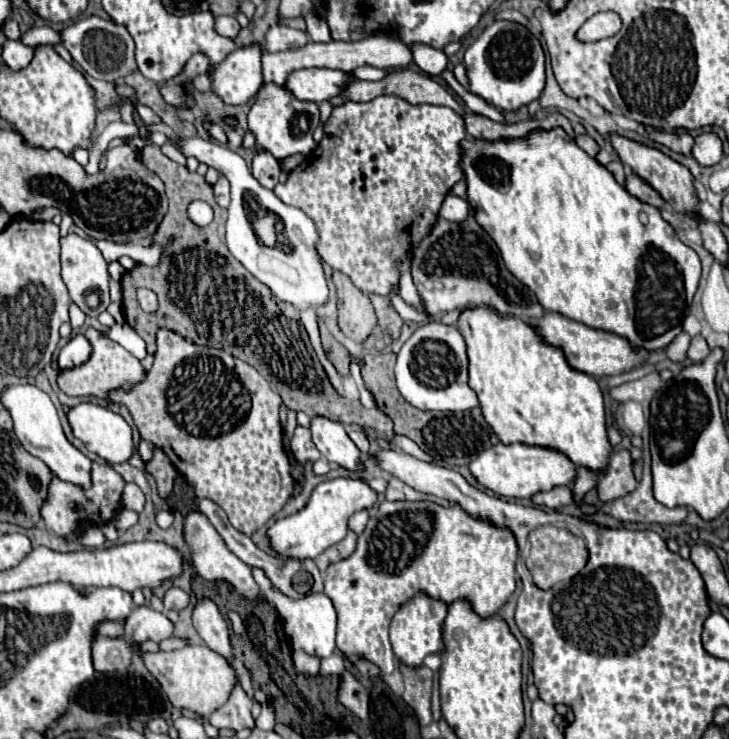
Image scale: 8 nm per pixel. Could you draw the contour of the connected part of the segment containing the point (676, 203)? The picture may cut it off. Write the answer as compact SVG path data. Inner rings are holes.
M610 134L610 142L612 142L614 150L618 152L620 160L624 164L632 166L632 170L642 180L646 180L668 204L672 204L672 208L676 208L682 214L696 214L696 210L698 210L698 198L696 198L696 190L692 186L692 174L690 174L690 170L686 166L678 164L676 160L672 160L670 156L666 156L658 148L644 146L640 142L634 142L630 138L624 138L620 134Z

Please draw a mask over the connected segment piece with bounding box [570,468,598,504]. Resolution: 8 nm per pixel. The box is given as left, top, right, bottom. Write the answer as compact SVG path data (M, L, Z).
M578 468L576 482L570 484L572 486L572 492L574 492L574 498L576 498L578 504L582 502L584 494L596 486L596 480L598 480L596 472L588 472L588 468Z

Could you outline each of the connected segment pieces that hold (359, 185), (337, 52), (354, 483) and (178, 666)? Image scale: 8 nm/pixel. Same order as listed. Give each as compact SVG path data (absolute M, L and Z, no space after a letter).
M378 96L370 102L348 100L332 110L324 124L322 142L284 182L274 186L274 194L314 220L318 228L316 250L330 268L344 272L364 294L390 296L400 286L400 264L428 236L438 220L442 200L462 178L458 142L464 138L464 120L444 106L412 106L398 96Z
M370 36L360 42L308 42L302 48L294 50L284 50L284 52L264 52L262 54L262 72L264 72L264 82L276 82L284 84L290 72L302 70L302 68L332 68L332 70L344 70L352 72L358 66L374 66L382 70L404 70L414 62L412 50L402 44L396 38L390 36Z
M330 478L320 482L312 496L310 502L306 504L304 510L278 520L270 530L270 544L274 550L278 550L280 554L288 556L288 558L296 558L296 560L304 560L304 558L316 558L318 554L322 554L326 548L330 548L332 544L340 542L346 532L348 532L348 518L358 512L358 510L368 510L370 506L374 506L378 500L378 494L368 486L366 480L362 478Z
M134 646L134 652L142 654L144 666L160 682L166 696L172 704L176 704L176 708L186 708L196 714L212 714L228 702L230 692L238 684L236 670L224 656L210 650L208 646L184 646L172 652L146 652L140 646Z

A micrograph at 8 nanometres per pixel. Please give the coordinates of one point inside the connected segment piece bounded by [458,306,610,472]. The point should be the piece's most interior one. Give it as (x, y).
(528, 392)

